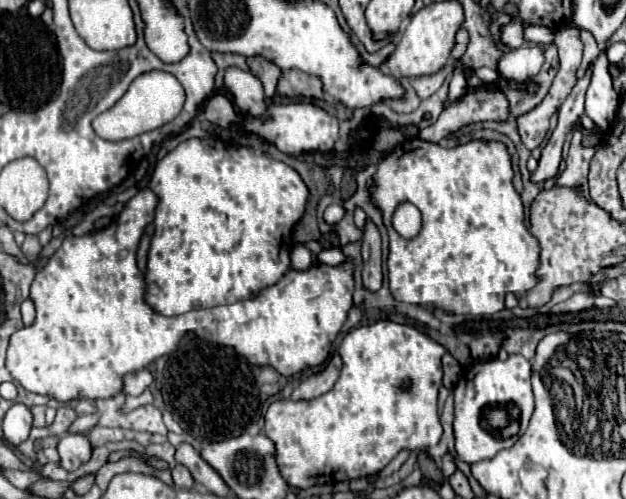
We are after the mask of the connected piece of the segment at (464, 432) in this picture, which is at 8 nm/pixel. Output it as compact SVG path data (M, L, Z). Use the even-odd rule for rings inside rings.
M509 354L507 360L487 360L473 364L453 388L455 394L455 452L461 460L473 464L479 460L493 458L499 450L511 446L527 428L527 422L533 414L533 392L531 392L531 364L521 354ZM491 404L515 404L521 410L519 416L519 434L511 438L495 436L489 429L481 426L481 412Z

